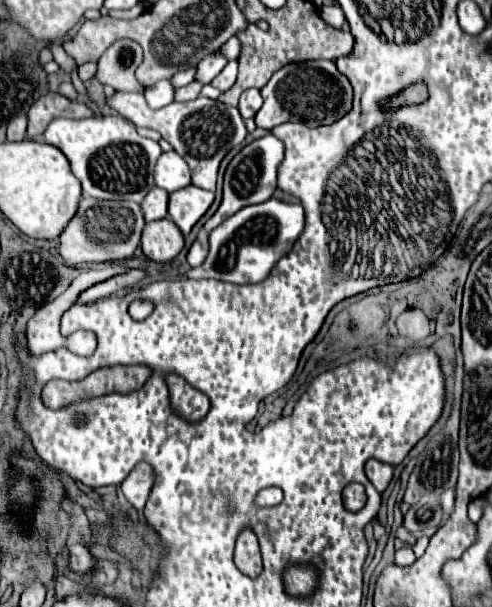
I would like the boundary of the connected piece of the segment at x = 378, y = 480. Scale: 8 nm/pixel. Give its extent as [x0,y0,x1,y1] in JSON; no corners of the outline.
[366,459,394,493]

